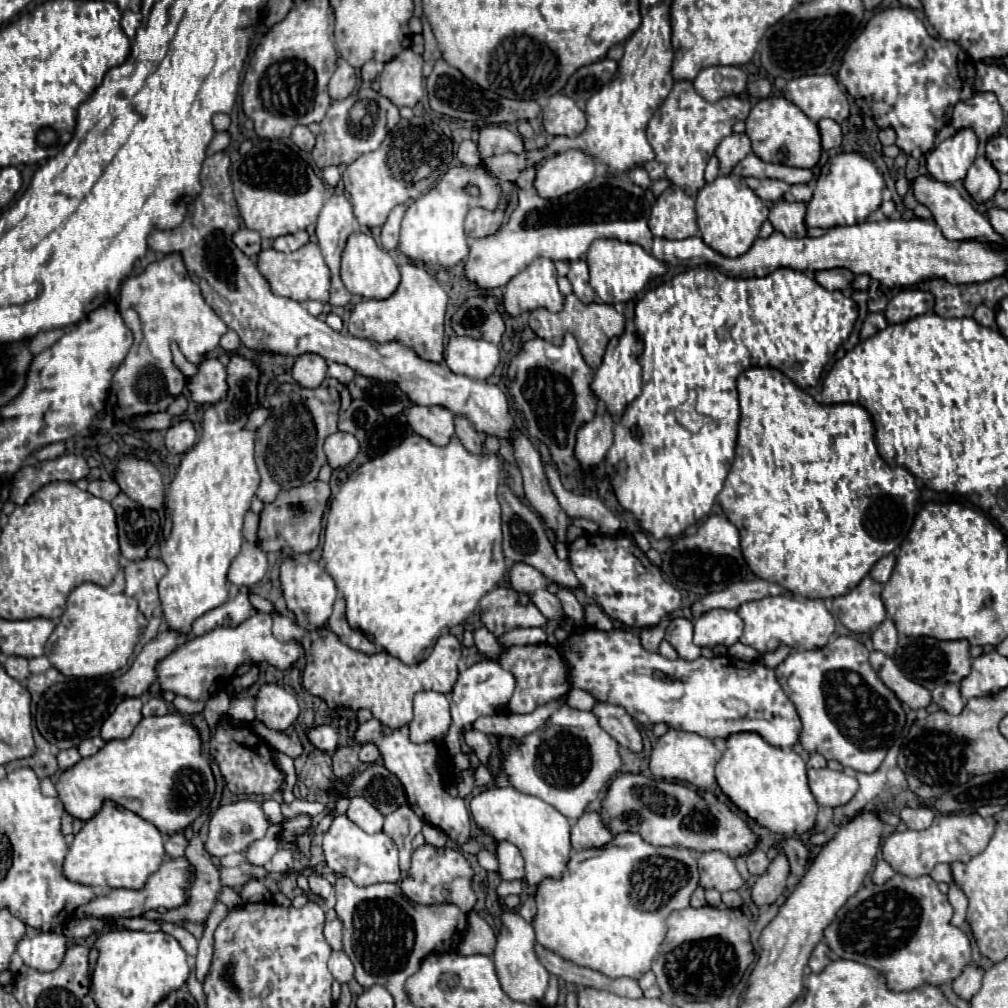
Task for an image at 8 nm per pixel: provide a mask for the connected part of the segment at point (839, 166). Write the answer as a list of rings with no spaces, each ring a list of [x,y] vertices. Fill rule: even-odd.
[[[842,152],[824,166],[824,170],[816,182],[814,196],[808,202],[806,226],[826,230],[826,228],[834,228],[834,226],[860,224],[860,222],[868,220],[868,216],[880,208],[882,188],[884,188],[884,178],[868,158],[864,158],[856,152]]]

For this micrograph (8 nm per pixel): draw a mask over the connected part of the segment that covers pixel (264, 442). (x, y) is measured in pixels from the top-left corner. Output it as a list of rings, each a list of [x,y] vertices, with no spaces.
[[[326,378],[318,390],[306,390],[298,384],[270,386],[264,396],[264,406],[272,404],[272,416],[256,436],[256,466],[262,476],[256,496],[270,504],[280,490],[290,490],[304,486],[318,478],[322,464],[326,464],[324,440],[332,434],[330,428],[336,428],[338,416],[342,412],[342,394],[346,388],[336,384],[334,378]]]

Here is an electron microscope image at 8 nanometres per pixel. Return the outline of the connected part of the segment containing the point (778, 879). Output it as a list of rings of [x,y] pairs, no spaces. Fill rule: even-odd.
[[[782,852],[776,854],[776,858],[770,862],[768,870],[756,880],[756,884],[752,886],[752,900],[756,906],[768,906],[774,904],[784,888],[786,888],[786,878],[788,878],[790,866],[788,860]]]

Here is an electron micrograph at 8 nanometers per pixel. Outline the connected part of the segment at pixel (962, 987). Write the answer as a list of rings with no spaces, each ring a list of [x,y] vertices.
[[[970,964],[964,968],[964,972],[954,980],[954,992],[964,998],[964,1000],[970,1000],[972,996],[976,996],[976,992],[980,990],[980,982],[984,978],[984,970]]]

